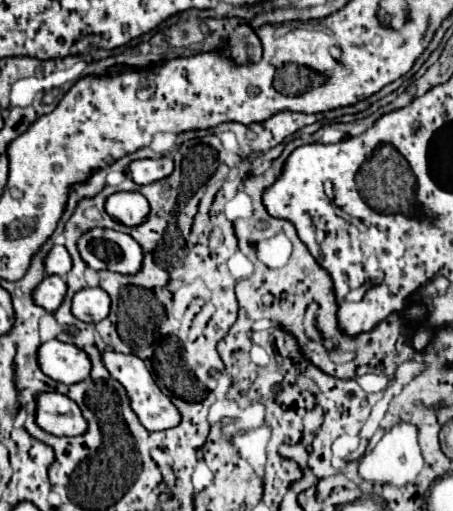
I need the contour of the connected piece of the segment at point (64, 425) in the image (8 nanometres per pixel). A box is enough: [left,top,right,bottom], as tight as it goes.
[36,393,88,435]

